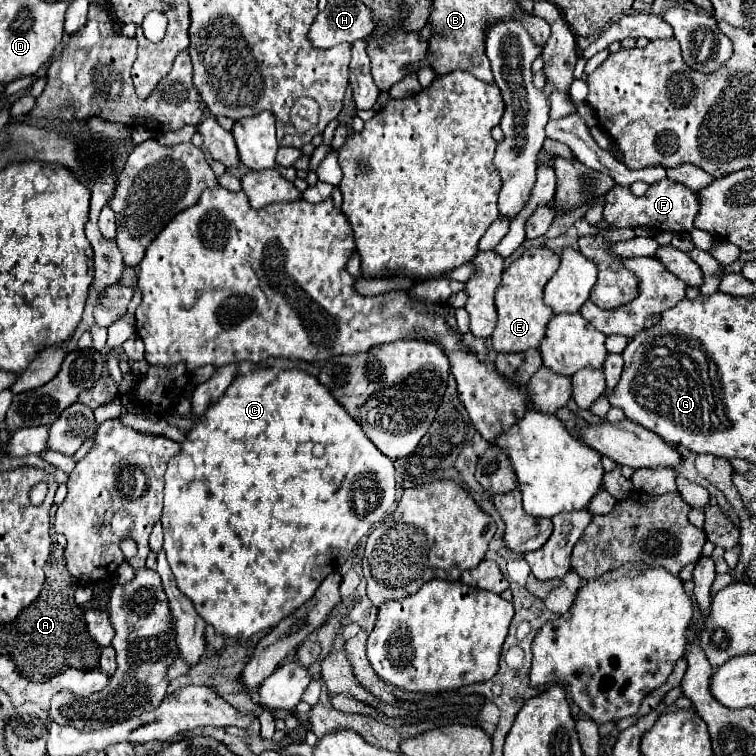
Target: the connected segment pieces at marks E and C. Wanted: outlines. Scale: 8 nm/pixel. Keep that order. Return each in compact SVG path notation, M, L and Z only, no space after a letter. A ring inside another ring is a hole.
M543 246L527 248L511 266L503 272L503 282L495 290L495 306L497 306L497 326L491 336L493 350L497 354L509 352L525 352L529 348L539 348L545 338L545 328L553 316L553 312L543 304L543 288L551 280L551 276L559 268L559 256Z
M261 368L237 376L225 394L201 416L199 424L189 430L181 452L169 460L165 472L165 508L163 508L163 528L165 528L165 552L169 566L175 574L179 590L193 602L197 614L215 628L217 634L235 640L247 640L257 632L267 632L275 628L283 618L287 618L295 608L303 606L327 574L335 572L355 550L359 540L371 530L375 522L381 522L395 504L395 466L393 462L377 450L377 446L365 436L361 426L345 412L343 406L335 402L331 392L323 388L317 378L301 370L273 370Z

